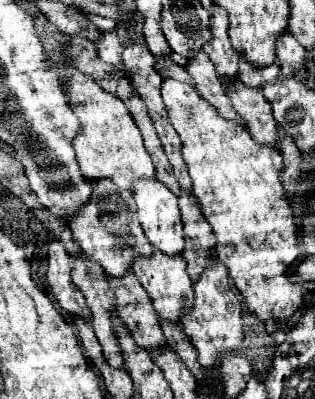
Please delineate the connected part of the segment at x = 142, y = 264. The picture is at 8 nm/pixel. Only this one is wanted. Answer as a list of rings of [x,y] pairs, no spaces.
[[[153,250],[151,256],[147,258],[135,258],[133,274],[139,278],[143,288],[153,300],[153,306],[159,316],[171,322],[179,322],[179,316],[183,310],[187,310],[193,302],[193,292],[191,292],[191,278],[187,274],[187,262],[181,254],[163,254],[161,250]]]

